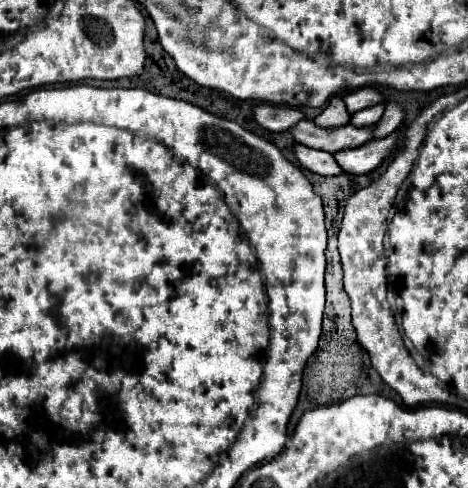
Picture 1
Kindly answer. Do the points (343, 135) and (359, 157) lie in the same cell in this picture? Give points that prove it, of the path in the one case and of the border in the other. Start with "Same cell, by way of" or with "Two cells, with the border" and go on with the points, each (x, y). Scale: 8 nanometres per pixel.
Two cells, with the border (334, 155), (344, 150), (360, 148), (360, 146), (363, 146), (364, 144), (370, 142), (370, 140), (374, 139)

